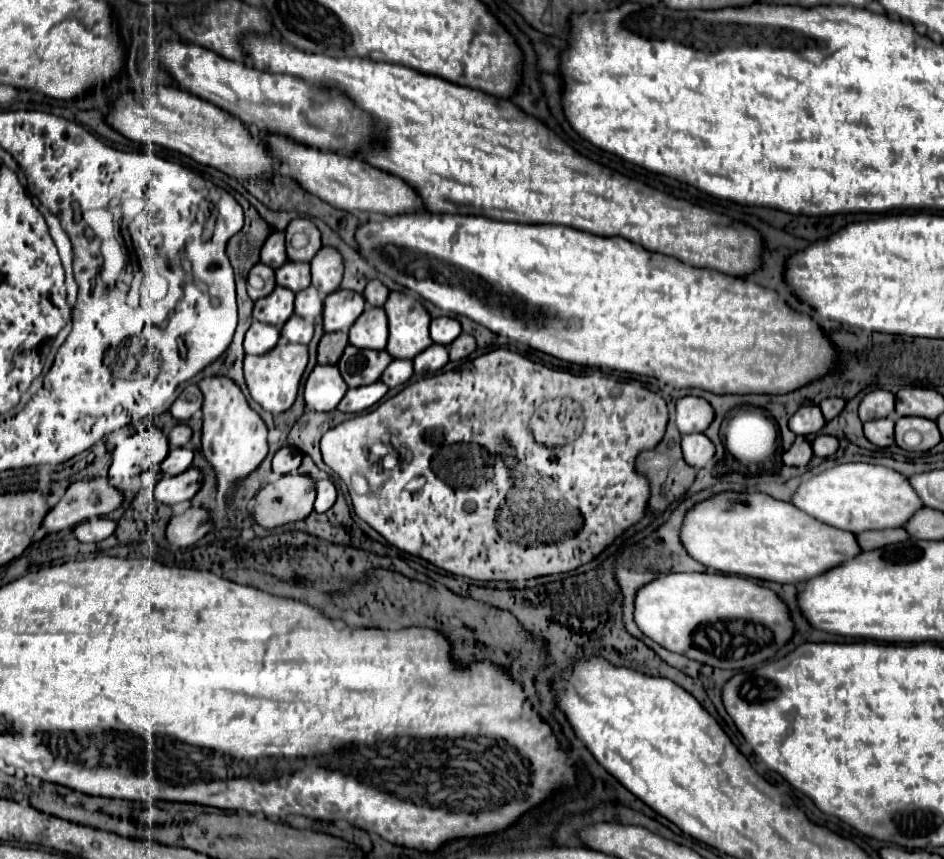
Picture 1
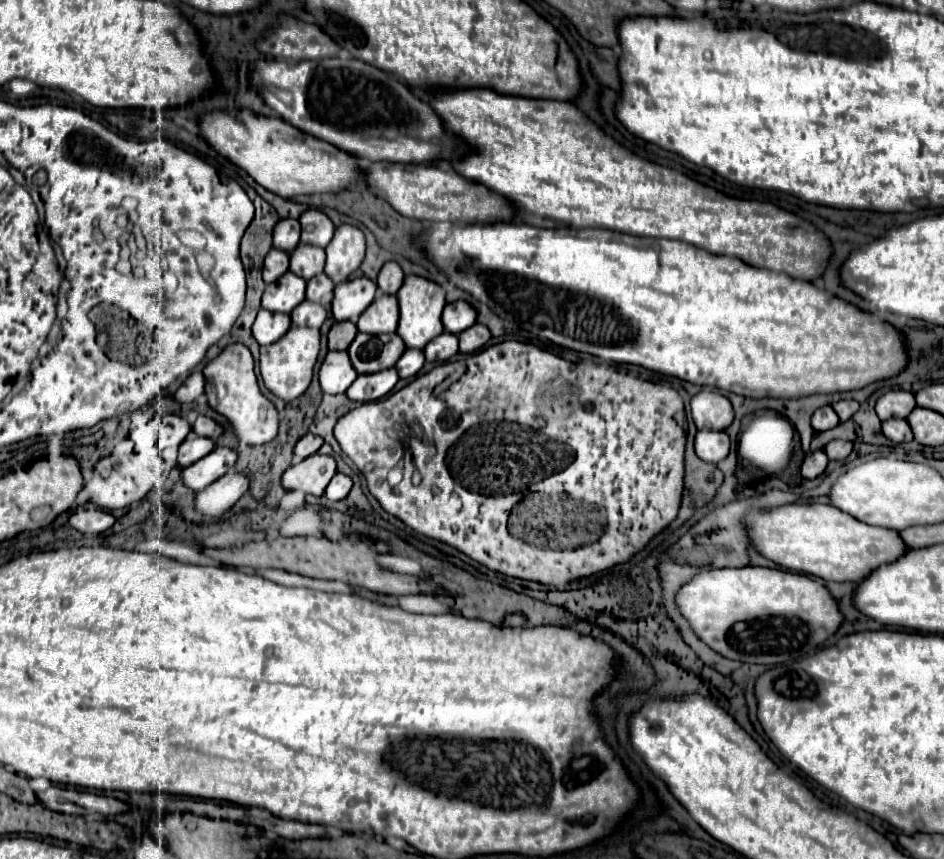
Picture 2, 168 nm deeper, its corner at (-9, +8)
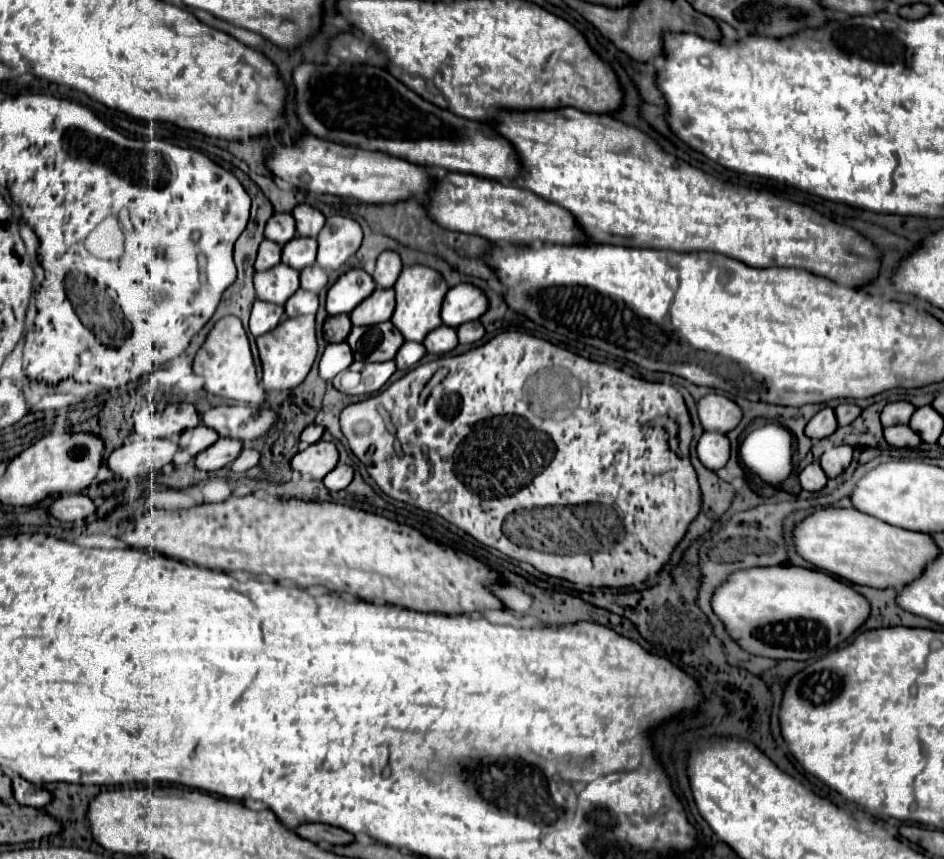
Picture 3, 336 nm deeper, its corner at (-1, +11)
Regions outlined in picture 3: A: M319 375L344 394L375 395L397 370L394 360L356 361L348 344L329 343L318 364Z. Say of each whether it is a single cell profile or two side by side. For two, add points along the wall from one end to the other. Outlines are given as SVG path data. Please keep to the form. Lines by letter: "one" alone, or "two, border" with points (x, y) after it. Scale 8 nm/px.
A: two, border (355, 360), (343, 371), (332, 382)

